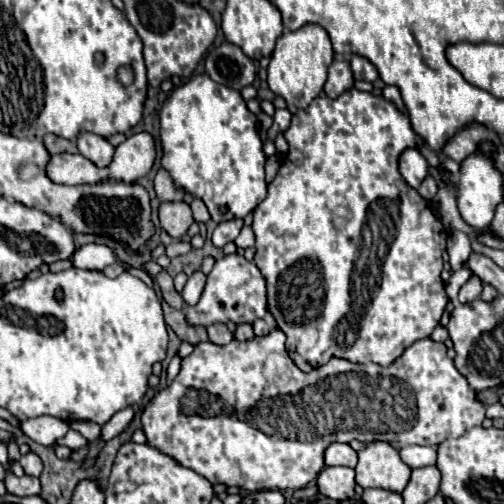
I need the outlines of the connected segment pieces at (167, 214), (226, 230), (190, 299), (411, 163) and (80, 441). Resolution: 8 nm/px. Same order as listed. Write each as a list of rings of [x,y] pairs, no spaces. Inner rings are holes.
[[[162,202],[160,204],[160,226],[174,238],[186,234],[192,224],[192,210],[186,202]]]
[[[228,220],[228,222],[220,222],[214,232],[212,232],[212,244],[222,248],[224,244],[232,242],[238,234],[240,234],[240,228],[242,228],[242,220]]]
[[[196,270],[184,286],[184,292],[182,292],[184,302],[186,304],[196,304],[196,300],[200,298],[200,292],[204,290],[204,284],[206,284],[206,274],[202,270]]]
[[[406,148],[406,150],[400,154],[398,170],[400,170],[402,178],[404,178],[412,188],[418,188],[420,182],[428,176],[428,162],[426,162],[426,158],[424,158],[416,148]]]
[[[68,430],[68,434],[66,434],[64,438],[60,438],[60,440],[58,440],[58,444],[68,446],[70,450],[78,450],[78,448],[86,446],[86,444],[88,444],[88,440],[86,440],[80,432],[76,432],[76,430]]]

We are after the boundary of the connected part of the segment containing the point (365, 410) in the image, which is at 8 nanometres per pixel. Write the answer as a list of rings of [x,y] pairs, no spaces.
[[[278,328],[272,330],[268,336],[262,338],[254,338],[250,342],[240,342],[240,340],[232,340],[226,346],[218,346],[212,342],[200,342],[194,346],[194,352],[186,358],[182,358],[182,368],[180,374],[164,388],[160,390],[142,410],[142,430],[146,434],[146,444],[164,452],[166,456],[174,458],[178,464],[198,472],[200,476],[204,476],[206,480],[210,480],[212,484],[226,484],[226,486],[238,486],[242,490],[248,492],[258,492],[258,490],[286,490],[286,488],[304,488],[310,480],[314,480],[318,476],[318,472],[324,468],[324,450],[332,444],[332,442],[352,442],[352,440],[360,440],[364,444],[368,442],[388,442],[394,448],[402,448],[408,444],[420,444],[420,446],[436,446],[446,438],[460,438],[468,428],[480,426],[484,416],[484,404],[480,404],[476,400],[476,392],[472,388],[468,388],[468,382],[464,380],[464,376],[460,376],[460,372],[456,372],[456,366],[452,364],[452,360],[446,356],[446,346],[442,342],[434,342],[430,338],[418,340],[416,344],[412,344],[410,348],[404,350],[404,354],[390,364],[388,368],[378,366],[378,364],[354,364],[348,362],[344,358],[332,358],[328,360],[326,366],[320,366],[312,372],[302,372],[300,368],[296,368],[296,364],[290,360],[288,352],[286,352],[286,336],[284,332],[280,332]]]

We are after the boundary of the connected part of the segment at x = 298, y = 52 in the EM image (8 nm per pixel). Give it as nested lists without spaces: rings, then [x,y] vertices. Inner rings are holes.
[[[308,24],[294,32],[284,32],[276,42],[276,48],[268,64],[268,86],[274,94],[282,96],[288,108],[308,108],[308,104],[322,92],[328,66],[334,60],[334,50],[328,34],[314,24]]]

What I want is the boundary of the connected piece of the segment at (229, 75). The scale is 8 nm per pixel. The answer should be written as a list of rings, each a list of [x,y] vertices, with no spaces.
[[[224,42],[218,48],[212,48],[206,56],[206,74],[234,90],[242,90],[252,84],[256,78],[256,68],[252,60],[234,44]]]

